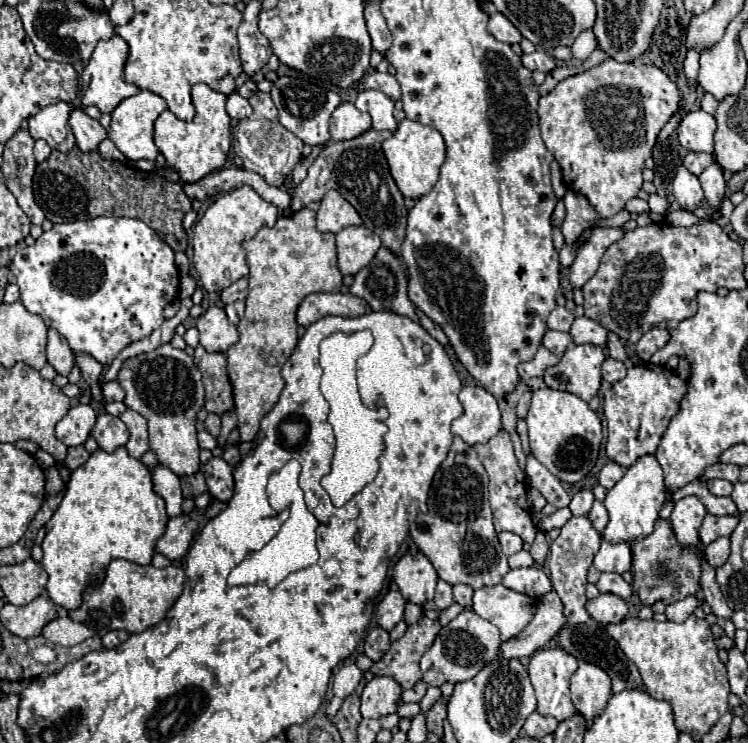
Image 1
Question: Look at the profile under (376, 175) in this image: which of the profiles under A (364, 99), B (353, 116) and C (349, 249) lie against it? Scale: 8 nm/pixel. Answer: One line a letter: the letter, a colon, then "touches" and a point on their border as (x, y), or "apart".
A: touches (381, 130)
B: touches (352, 137)
C: touches (373, 233)

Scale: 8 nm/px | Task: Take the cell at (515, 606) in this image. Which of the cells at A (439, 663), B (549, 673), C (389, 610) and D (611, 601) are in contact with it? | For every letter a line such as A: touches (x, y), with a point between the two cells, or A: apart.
A: touches (490, 622)
B: apart
C: apart
D: apart

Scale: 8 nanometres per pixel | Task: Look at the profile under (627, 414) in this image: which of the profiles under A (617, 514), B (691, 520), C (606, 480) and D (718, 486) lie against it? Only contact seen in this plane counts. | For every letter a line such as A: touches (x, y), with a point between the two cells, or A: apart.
A: touches (639, 457)
B: apart
C: touches (616, 463)
D: apart

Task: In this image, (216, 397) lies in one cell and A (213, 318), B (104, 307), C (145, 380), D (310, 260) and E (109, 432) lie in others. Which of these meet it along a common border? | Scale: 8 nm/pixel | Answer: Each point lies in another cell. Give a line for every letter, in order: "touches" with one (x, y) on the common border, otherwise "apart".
A: touches (210, 352)
B: apart
C: touches (201, 379)
D: touches (230, 381)
E: apart

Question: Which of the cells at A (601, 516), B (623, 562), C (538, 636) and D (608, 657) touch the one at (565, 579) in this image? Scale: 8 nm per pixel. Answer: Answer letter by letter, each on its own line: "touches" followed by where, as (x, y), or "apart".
A: touches (593, 526)
B: touches (597, 552)
C: touches (563, 605)
D: touches (577, 624)

